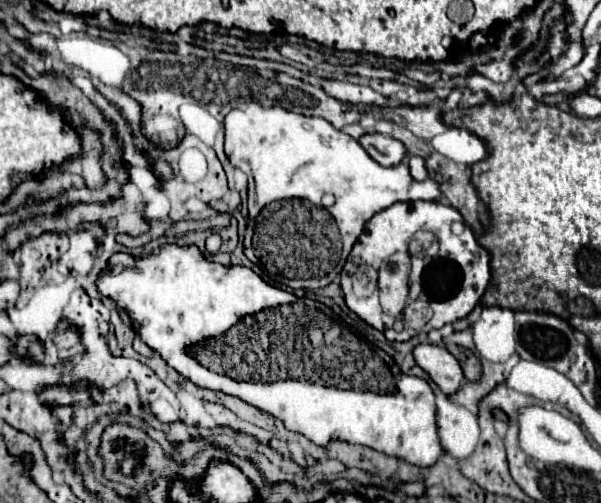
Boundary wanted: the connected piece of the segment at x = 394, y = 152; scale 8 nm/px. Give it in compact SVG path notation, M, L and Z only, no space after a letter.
M365 134L365 136L359 138L359 142L369 152L369 156L375 162L379 162L381 166L397 166L407 156L407 148L399 140L395 140L391 136Z

